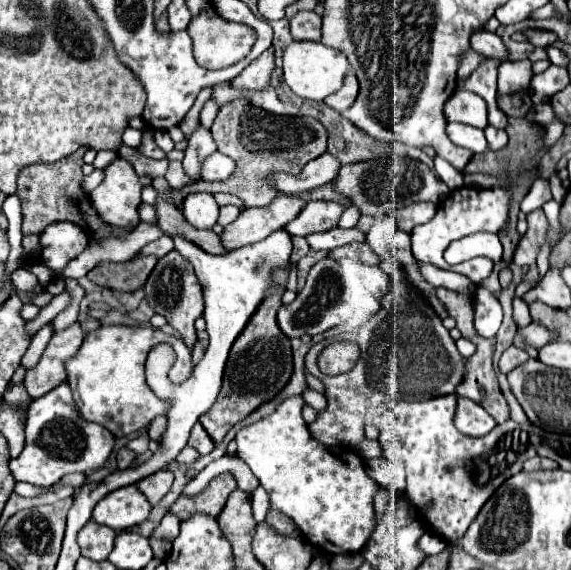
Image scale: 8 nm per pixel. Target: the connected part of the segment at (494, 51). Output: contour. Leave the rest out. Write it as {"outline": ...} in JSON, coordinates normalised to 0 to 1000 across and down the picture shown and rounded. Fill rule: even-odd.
{"outline":[[[841,53],[841,56],[827,60],[823,81],[837,84],[837,91],[844,91],[848,98],[865,102],[865,105],[872,105],[872,109],[893,105],[893,102],[890,102],[890,84],[886,84],[886,77],[876,70],[876,63],[869,63],[869,60],[855,56],[855,53]]]}

